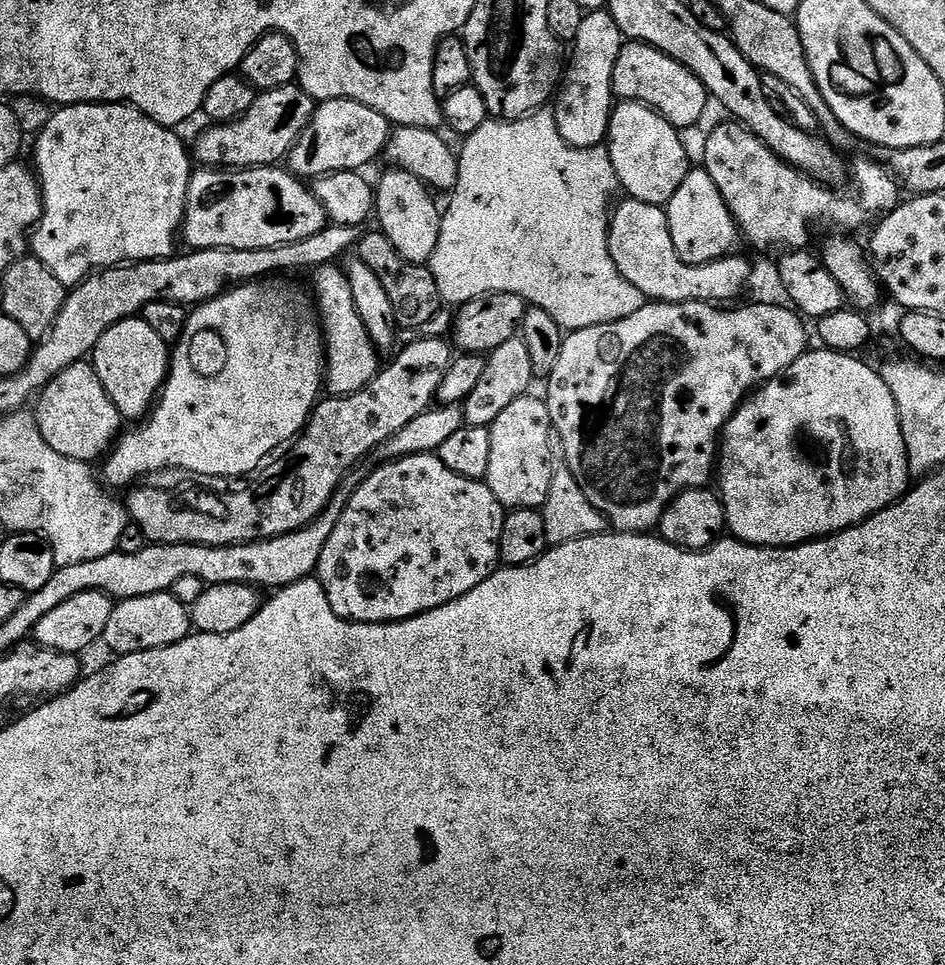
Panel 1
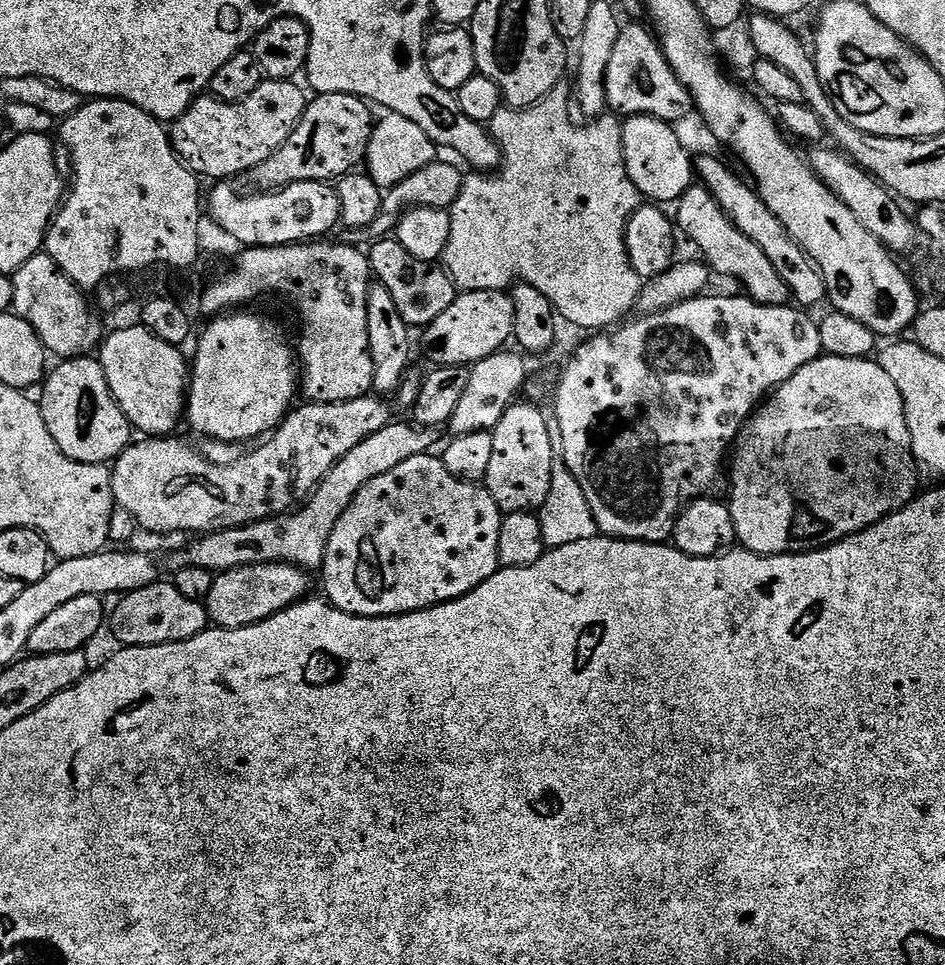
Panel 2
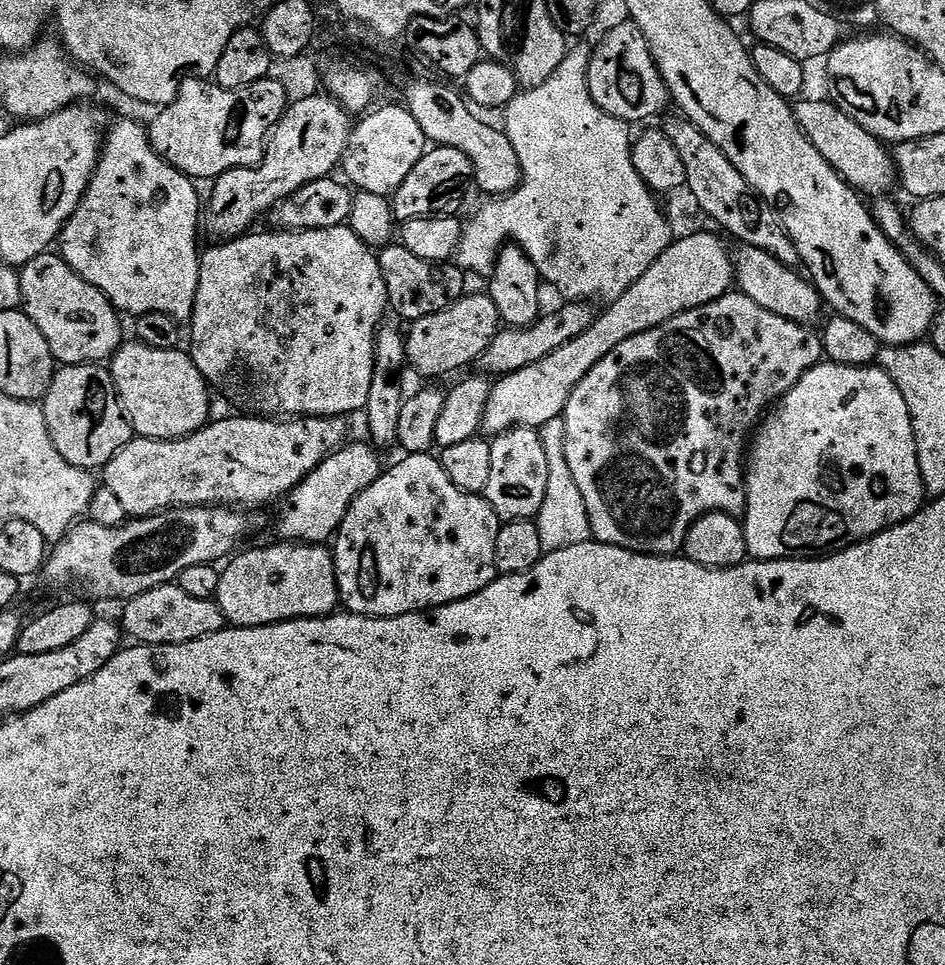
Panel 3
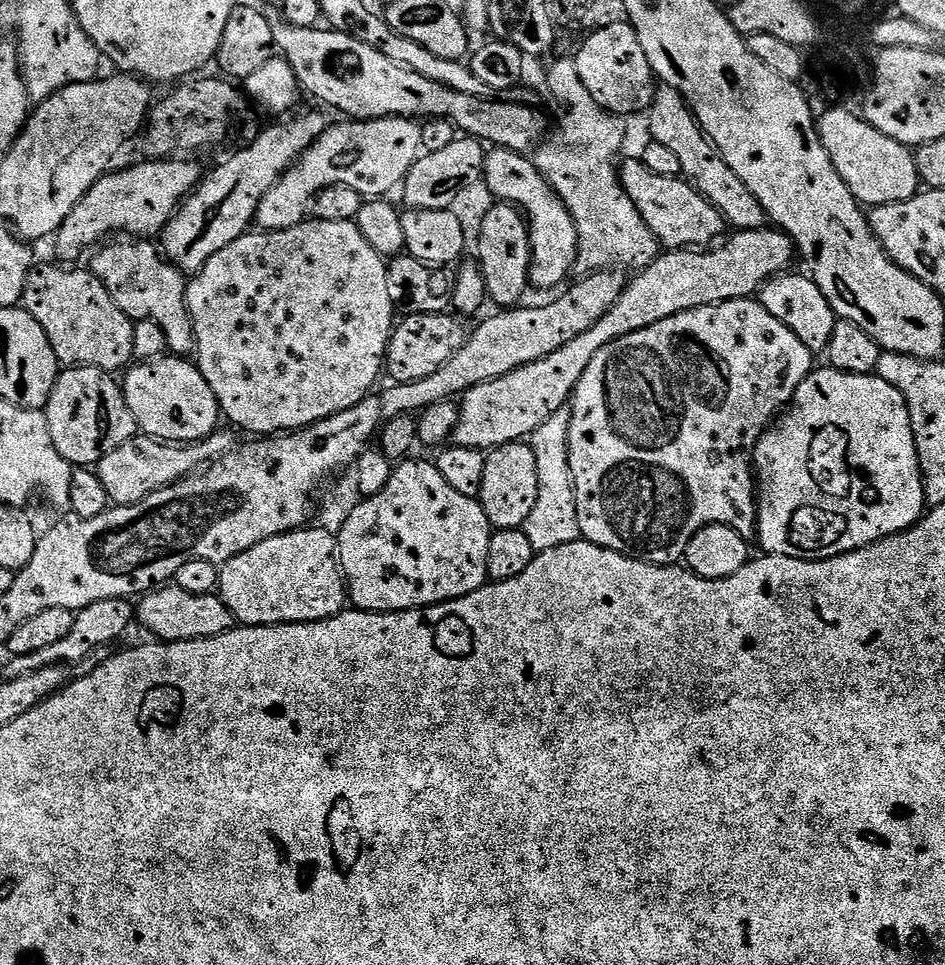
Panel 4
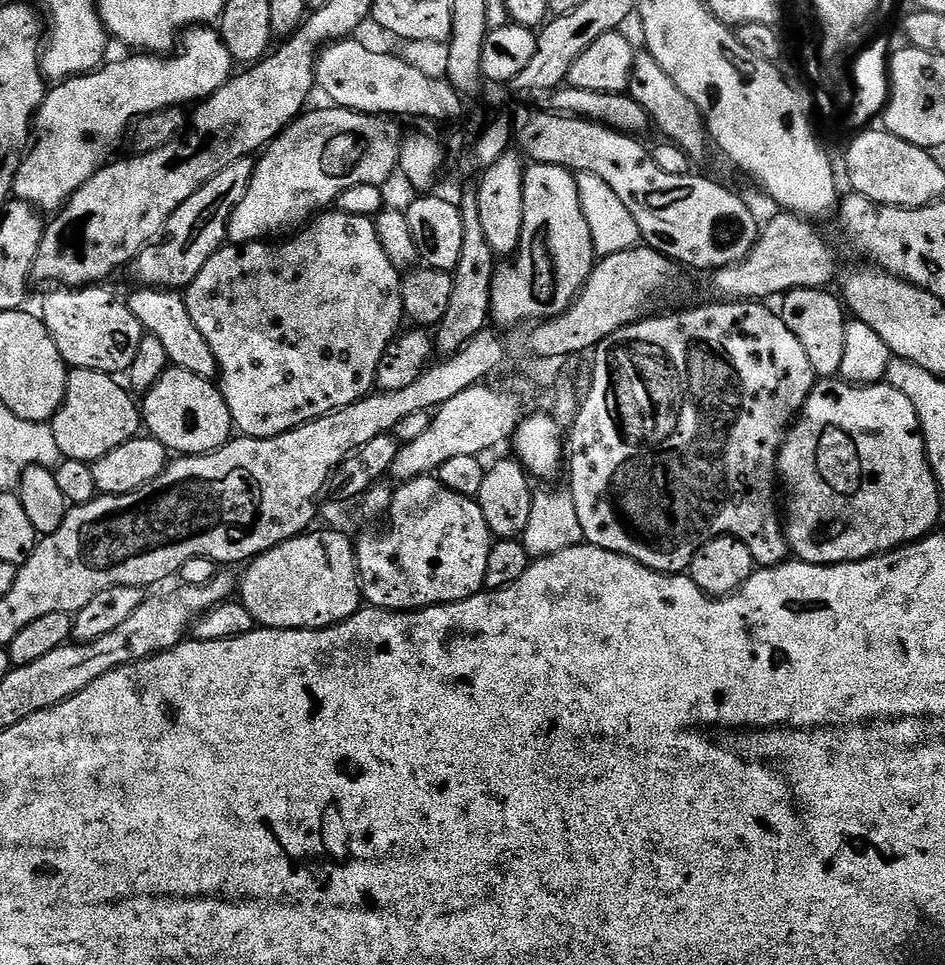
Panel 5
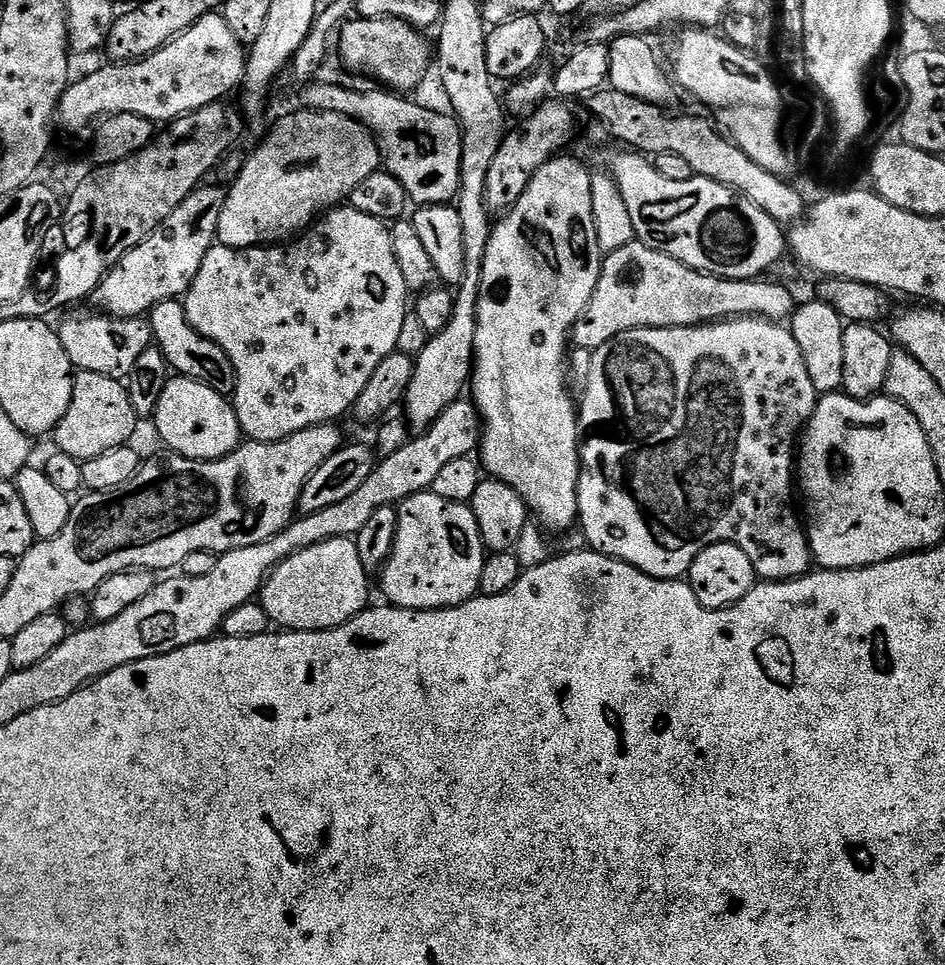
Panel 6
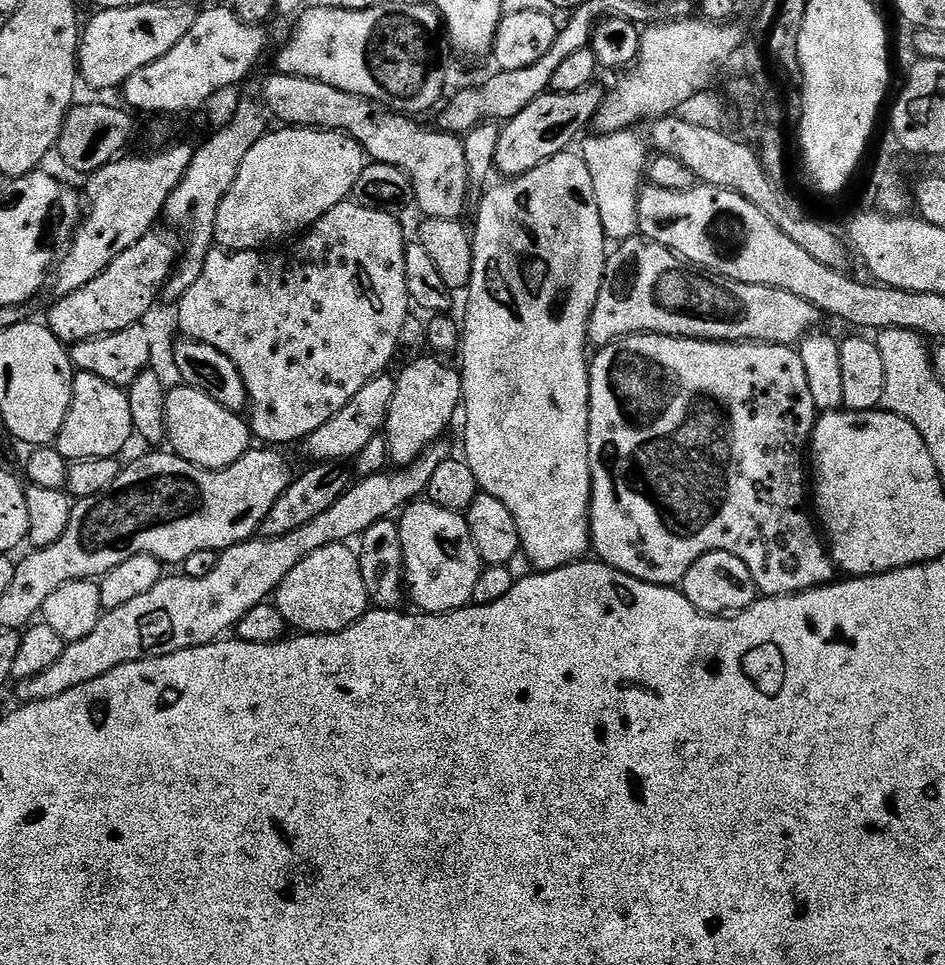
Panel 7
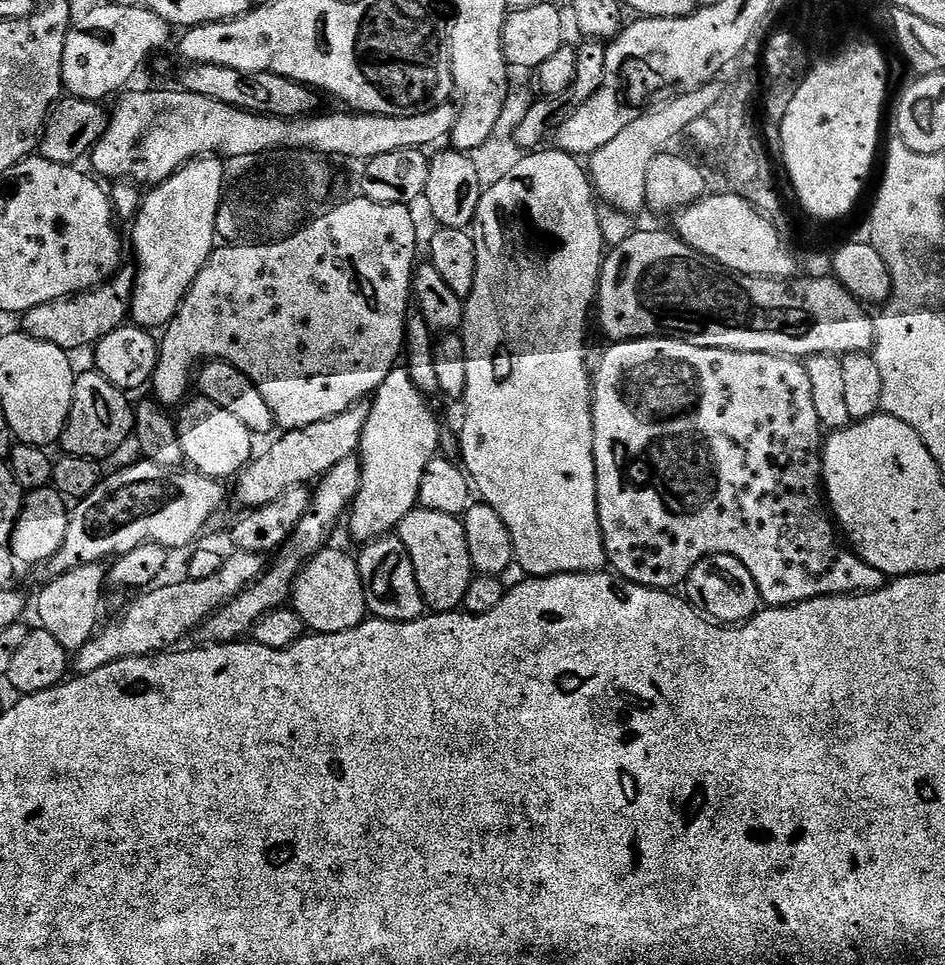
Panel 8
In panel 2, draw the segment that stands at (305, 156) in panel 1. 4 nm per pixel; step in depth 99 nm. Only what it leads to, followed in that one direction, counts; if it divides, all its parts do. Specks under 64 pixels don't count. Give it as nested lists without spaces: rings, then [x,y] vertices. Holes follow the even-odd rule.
[[[350,94],[317,95],[315,99],[309,103],[308,109],[304,111],[304,117],[298,122],[298,126],[292,131],[290,138],[286,138],[283,146],[273,156],[266,158],[266,162],[262,162],[257,168],[252,169],[250,179],[257,184],[255,186],[257,189],[279,190],[294,182],[314,182],[315,180],[336,182],[341,176],[349,175],[365,163],[368,155],[368,143],[374,127],[374,115],[372,116],[371,112],[373,109],[370,107],[369,101]]]

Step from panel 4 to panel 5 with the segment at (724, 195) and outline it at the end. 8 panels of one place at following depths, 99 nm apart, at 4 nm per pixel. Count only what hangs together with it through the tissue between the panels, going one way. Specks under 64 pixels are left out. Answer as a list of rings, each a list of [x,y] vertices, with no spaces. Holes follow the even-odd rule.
[[[644,50],[639,53],[632,67],[632,86],[630,95],[640,104],[640,108],[645,112],[647,119],[652,124],[656,123],[656,128],[661,132],[665,141],[677,144],[694,162],[700,162],[708,156],[710,149],[710,137],[704,127],[704,117],[700,115],[698,106],[678,90],[674,78],[658,66],[655,58]]]

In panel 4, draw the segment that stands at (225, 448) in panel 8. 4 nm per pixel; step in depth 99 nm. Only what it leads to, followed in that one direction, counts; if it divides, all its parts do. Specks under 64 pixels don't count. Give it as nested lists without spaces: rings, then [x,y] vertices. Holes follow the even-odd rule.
[[[168,354],[159,360],[137,363],[127,369],[126,375],[122,380],[124,397],[143,435],[183,446],[195,444],[217,431],[216,423],[222,420],[220,404],[191,359]]]

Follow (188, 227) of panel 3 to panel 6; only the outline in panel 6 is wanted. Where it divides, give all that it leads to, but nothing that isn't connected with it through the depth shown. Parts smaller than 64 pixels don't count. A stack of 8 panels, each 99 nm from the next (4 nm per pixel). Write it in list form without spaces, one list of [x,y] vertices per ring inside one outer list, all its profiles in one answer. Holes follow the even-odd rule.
[[[167,300],[154,306],[150,313],[150,323],[155,347],[167,358],[168,367],[173,373],[194,382],[202,382],[202,386],[210,386],[210,390],[231,397],[236,389],[236,375],[234,366],[230,366],[230,358],[226,358],[226,354],[217,344],[200,336],[189,326],[184,305],[180,300]]]

